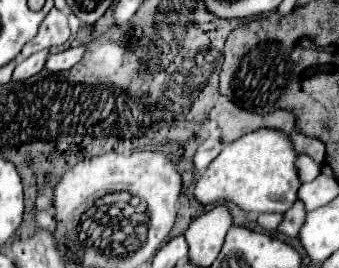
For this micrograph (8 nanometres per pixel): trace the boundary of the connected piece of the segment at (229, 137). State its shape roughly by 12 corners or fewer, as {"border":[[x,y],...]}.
{"border":[[226,97],[210,111],[222,143],[266,127],[262,115],[244,113]]}

